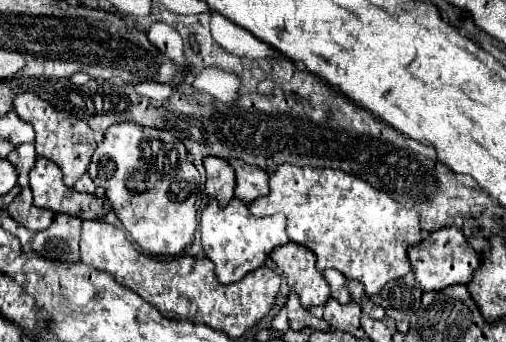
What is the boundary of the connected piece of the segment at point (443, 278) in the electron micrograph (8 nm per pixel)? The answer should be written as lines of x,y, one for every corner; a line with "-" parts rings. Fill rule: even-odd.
448,226
442,230
430,232
420,244
408,248
408,258
416,276
416,284
426,292
444,290
452,284
468,284
472,280
472,274
482,264
480,254
468,244
466,236
458,226

